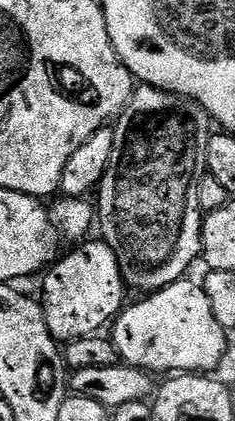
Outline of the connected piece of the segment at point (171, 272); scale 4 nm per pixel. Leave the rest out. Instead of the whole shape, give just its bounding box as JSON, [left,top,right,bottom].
[98,84,208,295]

